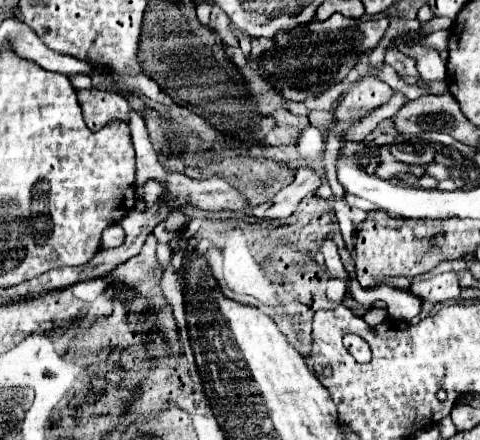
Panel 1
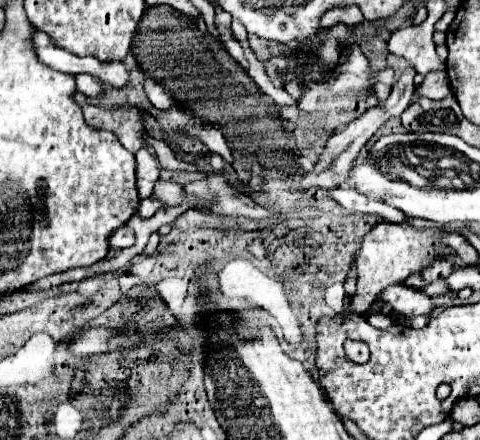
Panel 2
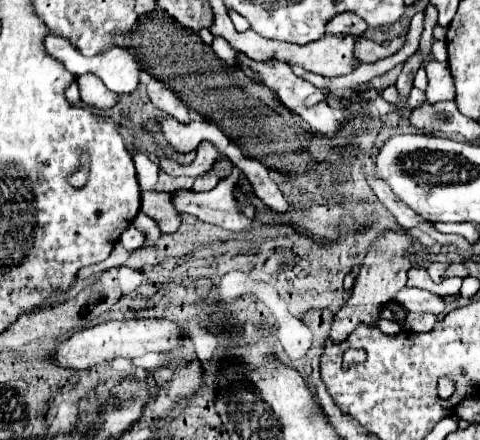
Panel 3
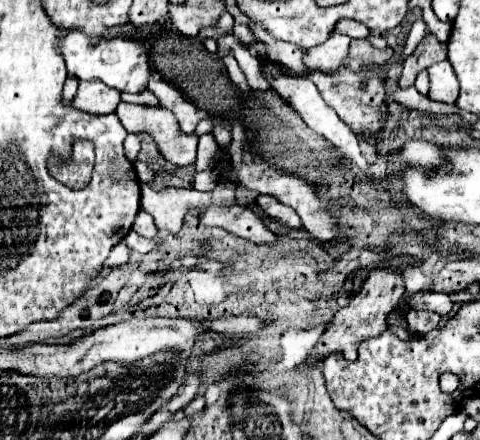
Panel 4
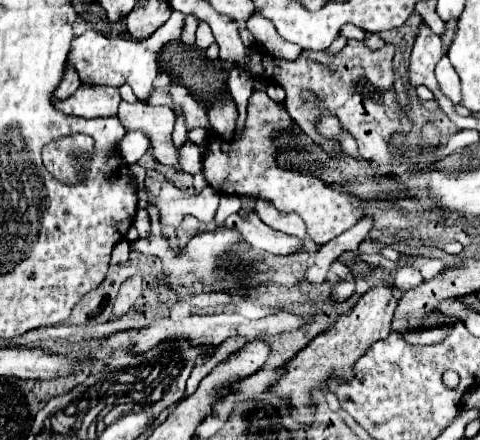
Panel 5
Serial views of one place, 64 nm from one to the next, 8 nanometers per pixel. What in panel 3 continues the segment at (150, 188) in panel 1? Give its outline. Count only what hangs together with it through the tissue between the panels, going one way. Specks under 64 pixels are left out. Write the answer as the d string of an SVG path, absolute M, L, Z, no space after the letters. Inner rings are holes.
M234 166L232 174L222 178L218 186L206 194L196 194L196 192L178 192L174 196L174 204L178 212L182 214L192 214L200 218L202 222L216 224L224 230L232 232L252 232L254 230L254 220L246 218L240 212L240 206L234 196L234 186L238 184L240 168Z

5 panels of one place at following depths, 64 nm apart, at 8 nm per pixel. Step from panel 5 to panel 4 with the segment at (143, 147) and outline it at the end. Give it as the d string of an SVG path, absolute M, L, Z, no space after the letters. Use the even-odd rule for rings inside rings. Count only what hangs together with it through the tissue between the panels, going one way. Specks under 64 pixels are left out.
M126 138L124 140L124 154L130 162L136 162L140 150L142 150L142 140L140 138Z

